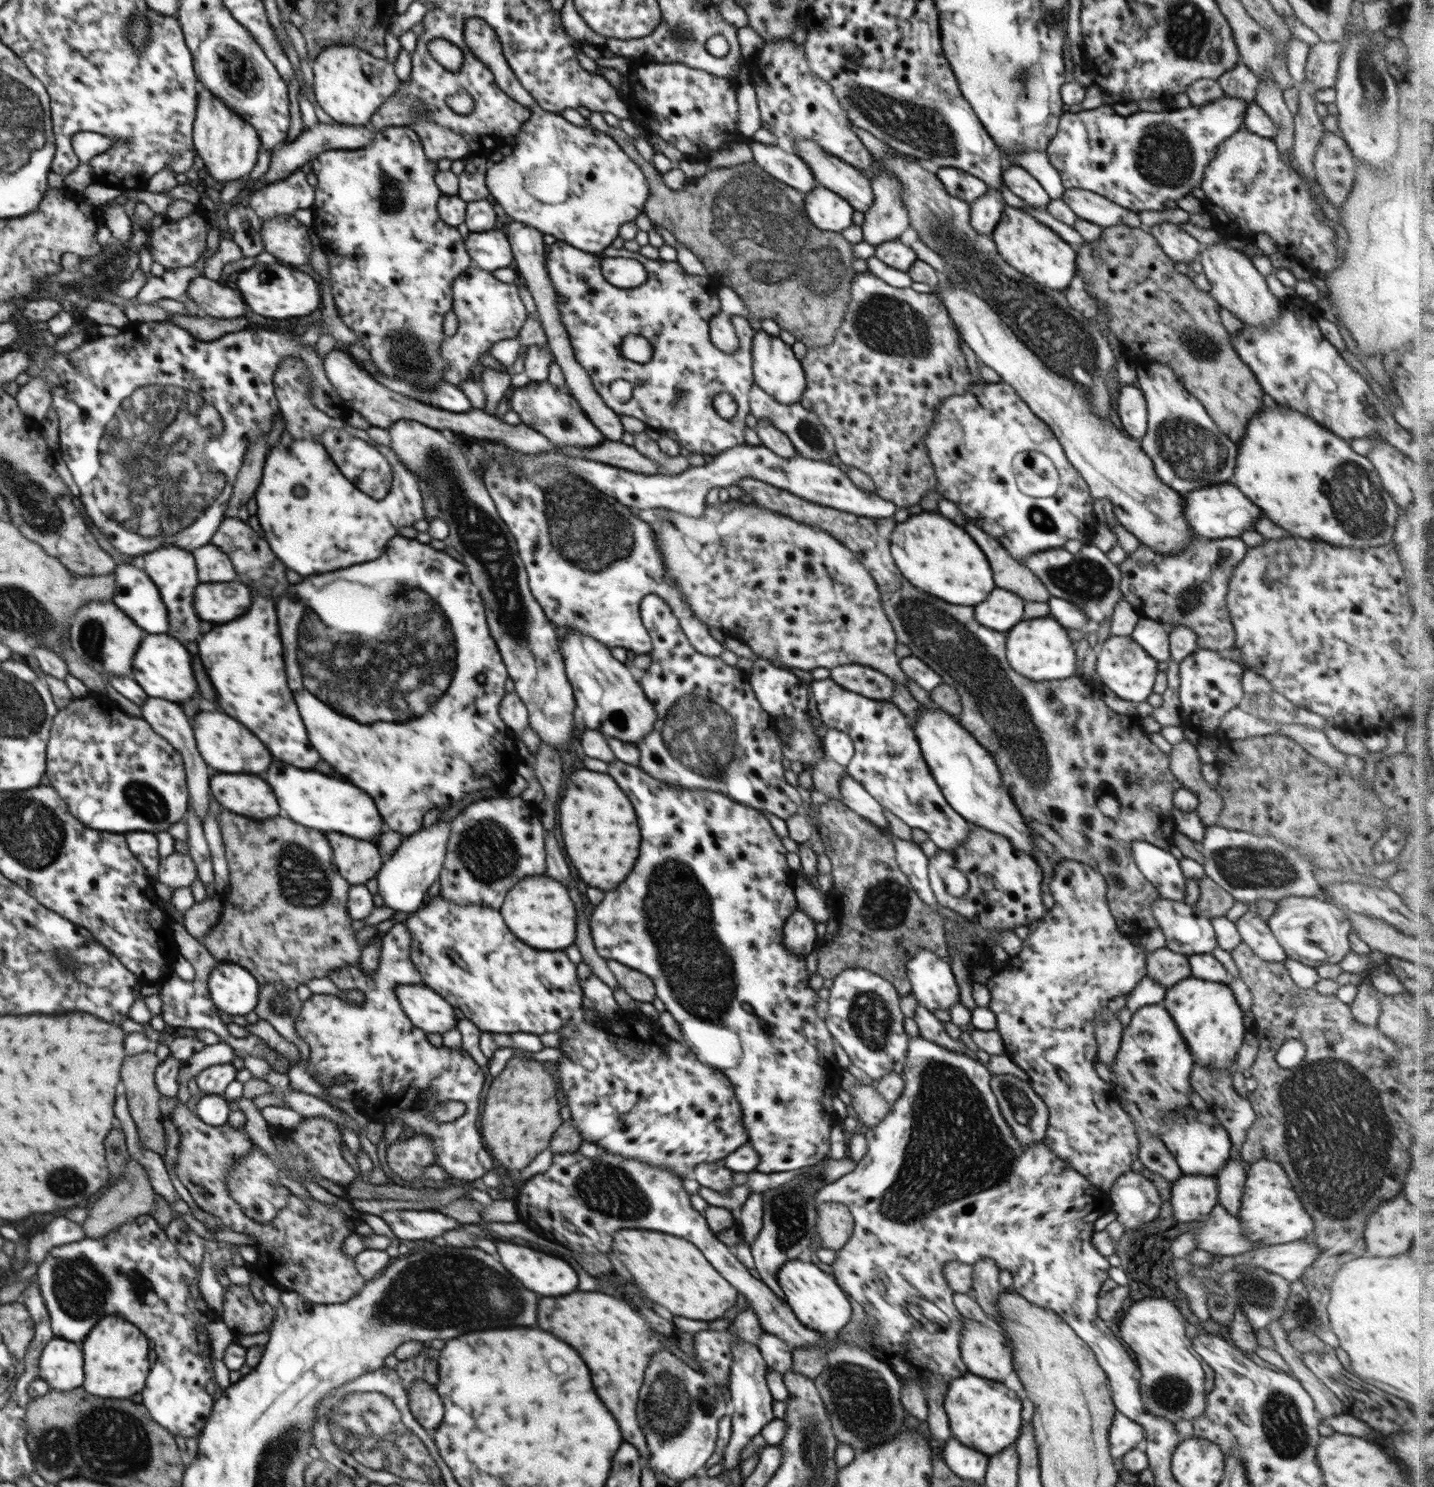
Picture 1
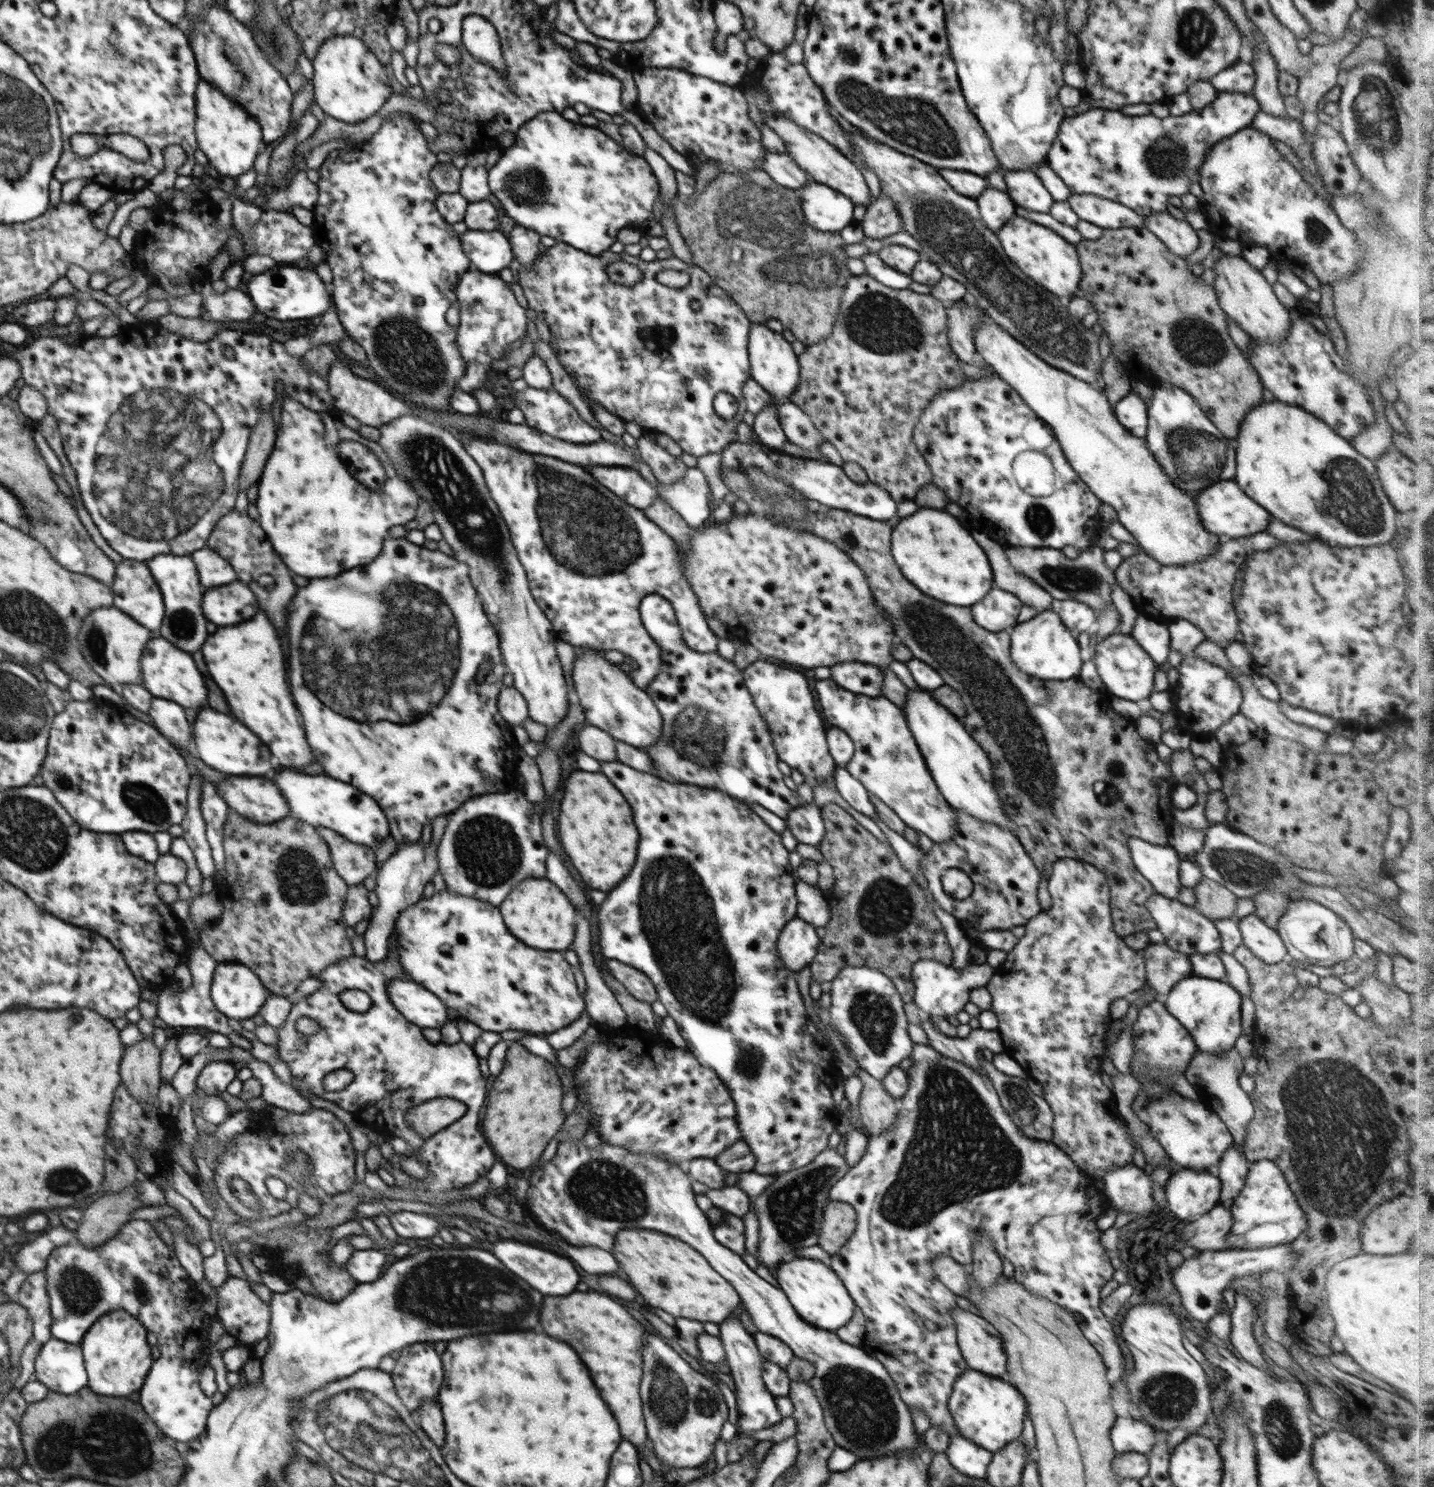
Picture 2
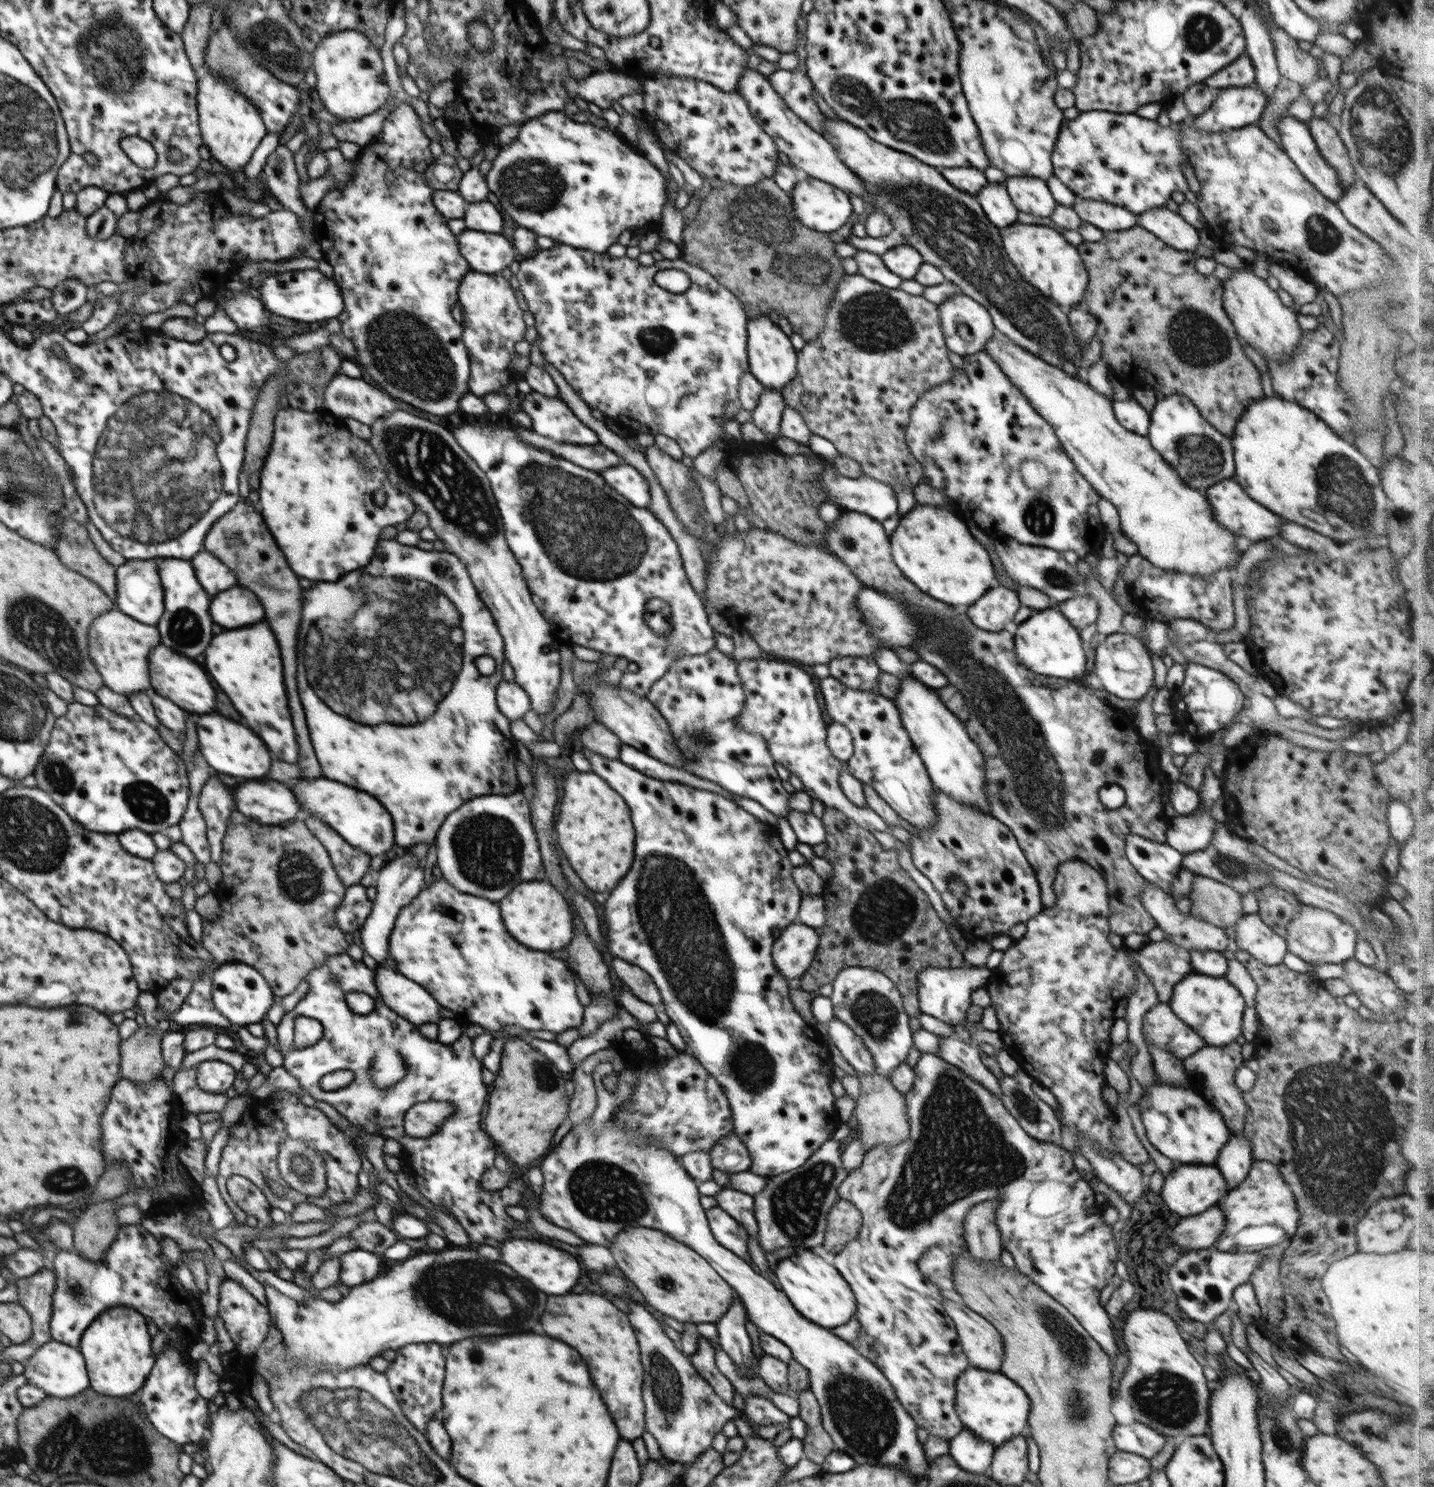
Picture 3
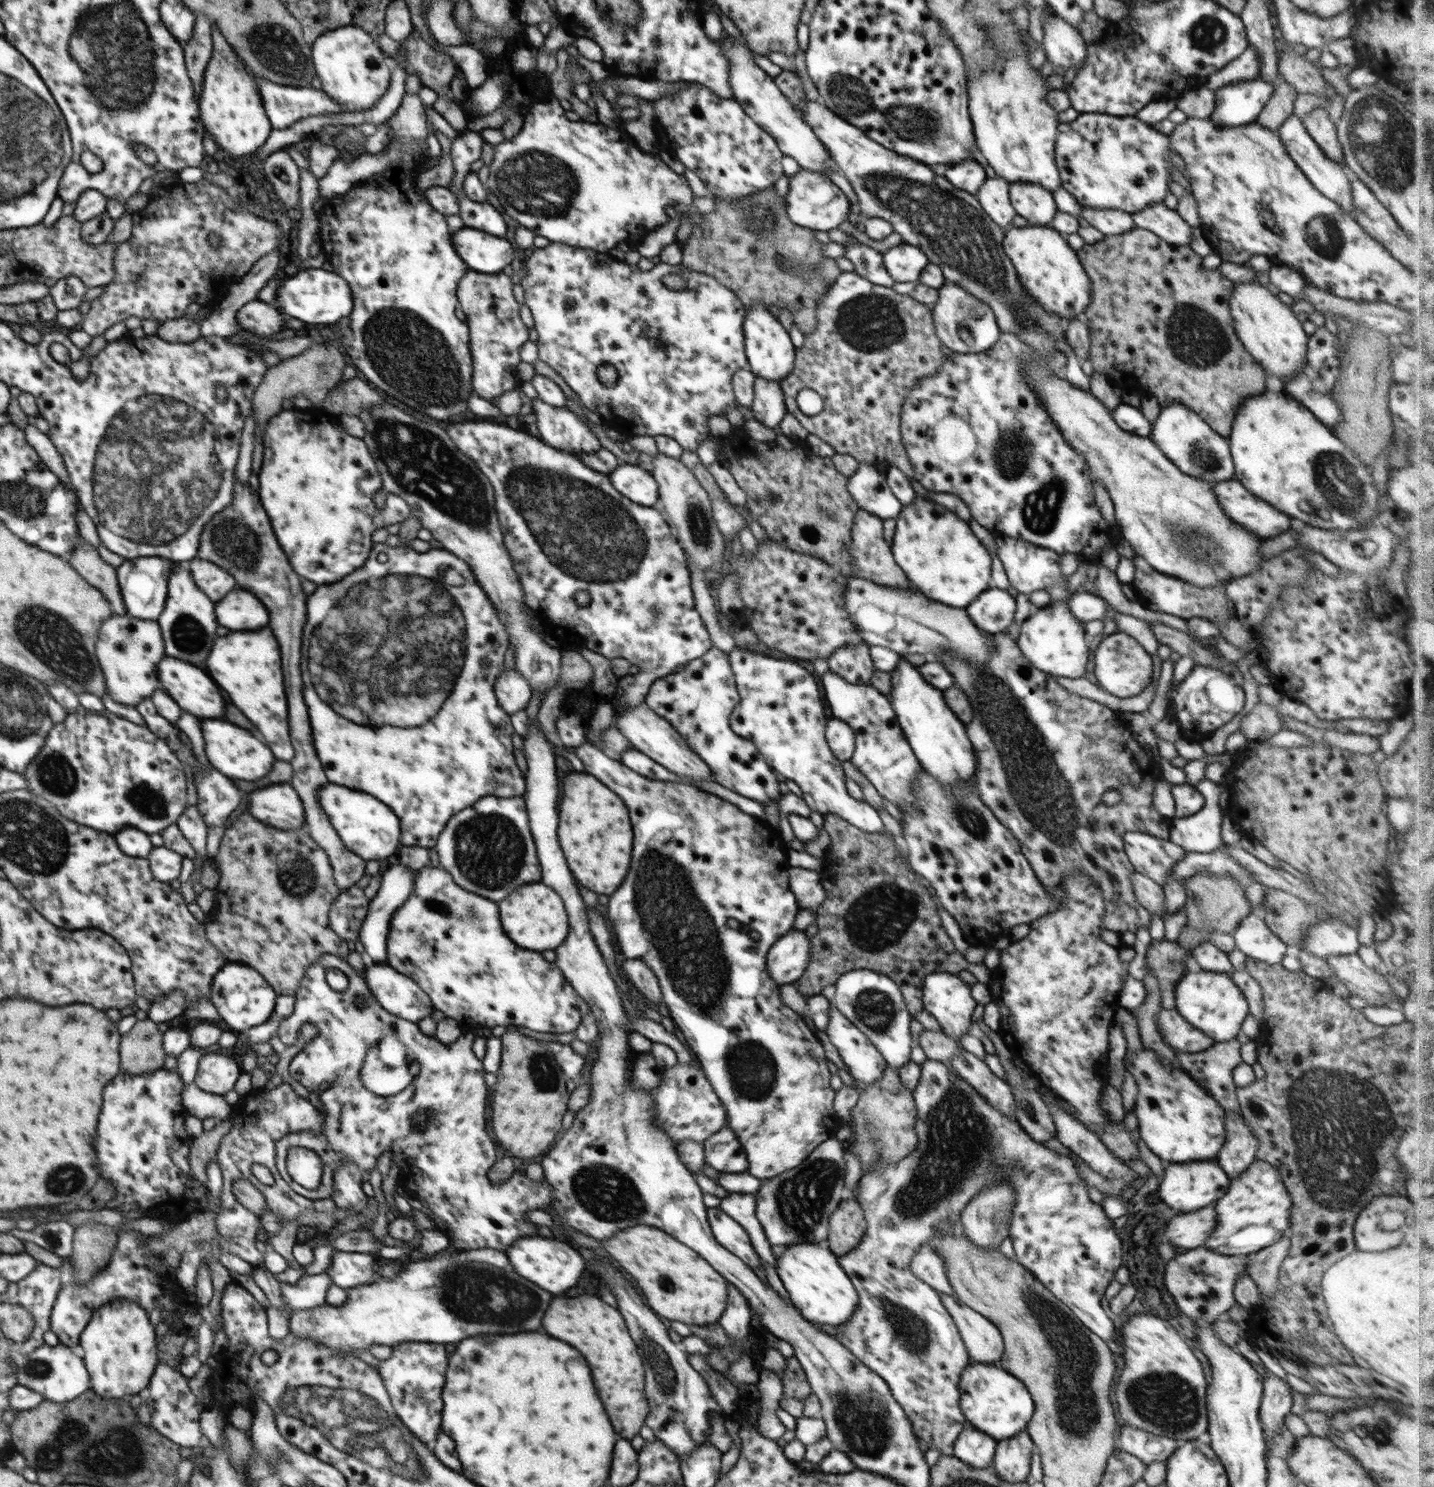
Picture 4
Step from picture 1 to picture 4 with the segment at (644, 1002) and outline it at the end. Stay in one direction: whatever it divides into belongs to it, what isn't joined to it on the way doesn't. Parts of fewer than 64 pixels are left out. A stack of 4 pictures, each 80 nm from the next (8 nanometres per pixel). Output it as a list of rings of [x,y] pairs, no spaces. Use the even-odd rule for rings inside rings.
[[[626,959],[622,963],[623,974],[644,995],[645,999],[660,1004],[663,999],[658,977],[642,959]]]

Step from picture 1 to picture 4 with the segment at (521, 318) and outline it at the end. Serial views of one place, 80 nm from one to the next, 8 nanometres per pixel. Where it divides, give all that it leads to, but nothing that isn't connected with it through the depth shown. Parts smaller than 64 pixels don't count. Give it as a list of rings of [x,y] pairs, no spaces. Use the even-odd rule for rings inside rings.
[[[466,271],[458,281],[457,299],[466,314],[469,343],[473,356],[472,386],[474,392],[492,401],[522,384],[518,377],[520,347],[528,341],[528,330],[520,318],[520,305],[512,291],[512,279],[503,272],[482,274]]]

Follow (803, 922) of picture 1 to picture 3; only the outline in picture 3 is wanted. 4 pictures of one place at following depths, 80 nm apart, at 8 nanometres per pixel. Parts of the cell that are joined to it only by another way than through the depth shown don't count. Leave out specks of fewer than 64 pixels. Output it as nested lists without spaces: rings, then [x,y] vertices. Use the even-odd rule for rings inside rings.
[[[795,921],[774,941],[771,955],[775,967],[795,983],[810,968],[818,945],[819,935],[814,927]]]

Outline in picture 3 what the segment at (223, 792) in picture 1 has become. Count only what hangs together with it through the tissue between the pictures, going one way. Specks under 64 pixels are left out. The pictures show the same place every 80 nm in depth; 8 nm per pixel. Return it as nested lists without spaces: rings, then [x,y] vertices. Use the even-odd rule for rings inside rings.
[[[241,780],[237,789],[231,788],[232,798],[236,801],[238,812],[250,817],[263,825],[287,826],[293,825],[300,819],[300,805],[296,802],[290,788],[286,788],[280,782],[268,780],[268,782],[256,782],[256,780]]]

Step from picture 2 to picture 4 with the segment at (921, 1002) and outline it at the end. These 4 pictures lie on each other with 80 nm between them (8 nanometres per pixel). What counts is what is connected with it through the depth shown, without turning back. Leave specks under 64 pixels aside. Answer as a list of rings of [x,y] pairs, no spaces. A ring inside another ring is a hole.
[[[931,972],[924,977],[923,1009],[940,1023],[942,1032],[957,1039],[969,1034],[972,1026],[972,1013],[976,1008],[977,1002],[972,999],[971,985],[964,983],[957,974],[952,972]]]

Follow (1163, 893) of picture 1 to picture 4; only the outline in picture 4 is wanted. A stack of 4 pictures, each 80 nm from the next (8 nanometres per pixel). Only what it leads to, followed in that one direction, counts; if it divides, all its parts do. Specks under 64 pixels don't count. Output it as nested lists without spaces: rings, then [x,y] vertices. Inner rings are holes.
[[[1139,832],[1124,833],[1123,845],[1132,868],[1162,887],[1172,867],[1187,853],[1170,840]]]

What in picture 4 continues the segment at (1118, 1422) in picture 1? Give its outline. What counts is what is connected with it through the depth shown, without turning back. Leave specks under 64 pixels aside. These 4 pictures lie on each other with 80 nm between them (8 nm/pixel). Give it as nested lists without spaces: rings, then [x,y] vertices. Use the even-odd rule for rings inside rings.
[[[1127,1425],[1122,1427],[1122,1433],[1119,1435],[1122,1451],[1136,1456],[1147,1466],[1152,1462],[1166,1462],[1179,1445],[1173,1438],[1159,1437]]]

